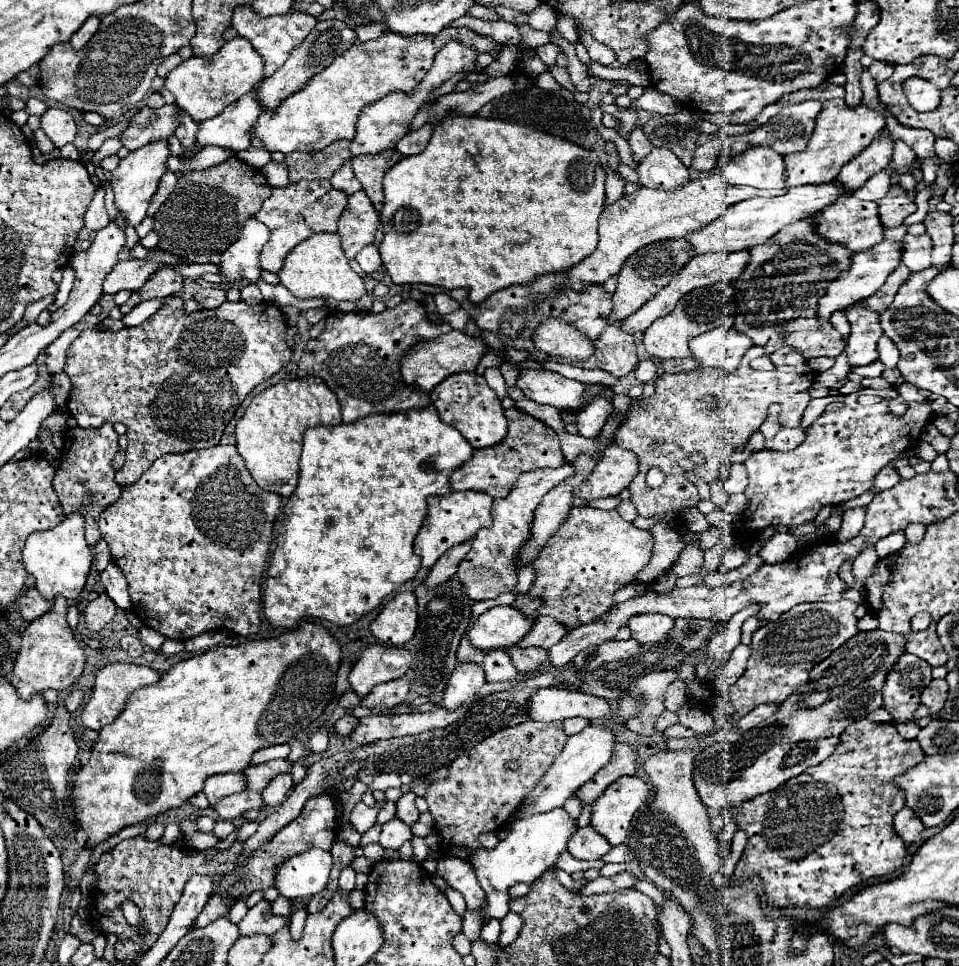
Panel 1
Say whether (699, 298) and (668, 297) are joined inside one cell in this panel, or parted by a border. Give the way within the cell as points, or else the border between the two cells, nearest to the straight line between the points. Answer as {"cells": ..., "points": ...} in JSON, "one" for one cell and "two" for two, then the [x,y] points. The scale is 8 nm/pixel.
{"cells":"two","points":[[643,332],[656,319],[671,313],[676,308],[678,301],[684,295],[690,293],[690,291],[716,283],[733,282]]}

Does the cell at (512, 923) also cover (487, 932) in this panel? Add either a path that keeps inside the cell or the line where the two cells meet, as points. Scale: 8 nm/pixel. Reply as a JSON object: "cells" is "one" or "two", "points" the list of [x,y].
{"cells":"two","points":[[497,944],[498,939],[500,938],[500,933],[502,932],[501,920]]}

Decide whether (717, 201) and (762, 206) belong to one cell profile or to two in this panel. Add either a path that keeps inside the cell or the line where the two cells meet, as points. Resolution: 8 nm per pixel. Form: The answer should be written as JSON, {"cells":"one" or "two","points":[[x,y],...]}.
{"cells":"two","points":[[693,233],[700,231],[700,229],[709,225],[714,219],[720,218],[720,215],[723,215],[729,206],[741,203],[746,199],[763,197]]}

